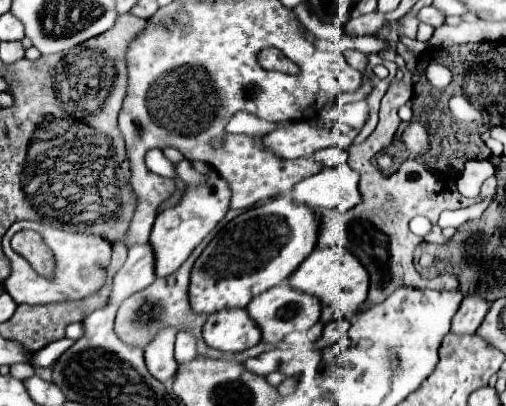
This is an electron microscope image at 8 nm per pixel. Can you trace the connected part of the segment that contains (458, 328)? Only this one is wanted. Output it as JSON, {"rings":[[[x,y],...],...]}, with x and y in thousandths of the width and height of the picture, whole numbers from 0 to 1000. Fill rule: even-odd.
{"rings":[[[919,729],[903,773],[891,788],[891,818],[895,823],[935,823],[943,803],[955,793],[962,764],[966,764],[966,749],[955,734]]]}

